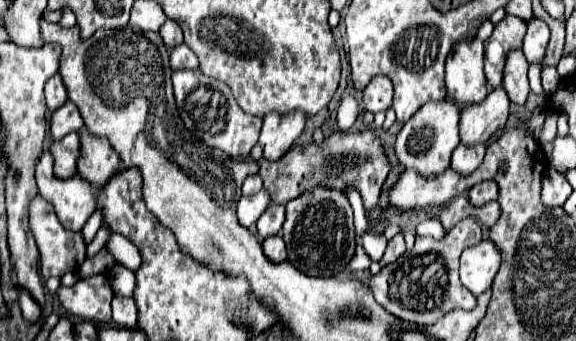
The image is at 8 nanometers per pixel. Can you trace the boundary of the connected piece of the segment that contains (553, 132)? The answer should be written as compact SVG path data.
M556 113L547 114L539 140L541 145L554 141L555 137L557 136L557 118L558 116Z

